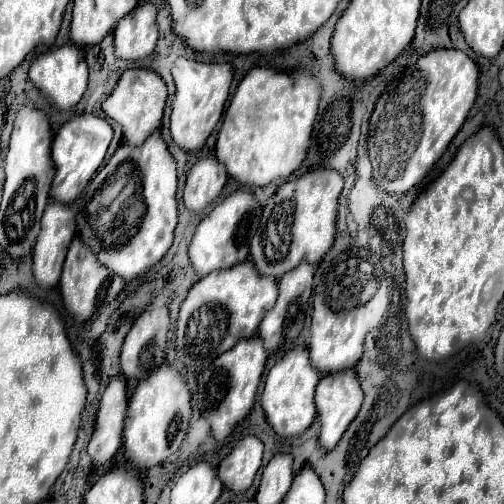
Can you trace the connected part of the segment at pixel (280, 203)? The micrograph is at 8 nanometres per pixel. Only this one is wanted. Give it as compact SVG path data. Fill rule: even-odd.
M315 168L293 182L285 182L277 188L275 196L265 204L261 212L259 228L251 240L251 260L259 268L261 276L283 276L299 262L321 262L329 252L335 238L337 198L343 188L343 176L333 168Z

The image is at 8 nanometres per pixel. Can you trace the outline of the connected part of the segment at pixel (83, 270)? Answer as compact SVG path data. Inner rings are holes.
M73 238L71 248L67 252L67 260L63 264L63 274L61 274L61 294L63 294L63 302L65 308L79 320L85 322L89 320L95 312L101 312L109 302L115 300L115 296L121 292L121 288L125 286L125 280L121 276L117 276L115 272L107 270L99 260L97 254L81 240L81 238Z

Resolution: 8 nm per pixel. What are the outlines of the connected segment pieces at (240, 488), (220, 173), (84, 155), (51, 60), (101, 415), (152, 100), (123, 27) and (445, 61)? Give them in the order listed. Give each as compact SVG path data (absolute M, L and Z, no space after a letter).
M243 436L219 464L219 478L235 492L245 492L261 468L263 442L257 436Z
M213 154L199 158L187 174L187 184L183 192L183 202L187 210L201 212L207 204L215 202L227 182L227 172Z
M77 114L59 128L53 140L53 154L51 154L55 162L55 170L57 170L53 184L51 184L53 200L71 204L83 192L83 188L89 184L97 168L101 166L111 138L113 138L113 128L107 124L107 120L95 114Z
M63 44L61 48L55 48L55 50L49 50L49 52L43 52L39 54L33 62L31 62L31 68L29 68L29 78L31 82L51 100L53 106L57 106L59 110L69 110L73 108L85 88L87 88L87 64L85 64L85 56L83 56L83 50L75 44Z
M113 376L99 402L97 424L87 452L95 466L111 460L121 448L121 432L127 410L127 386L123 376Z
M131 68L121 74L113 94L103 102L103 110L109 118L113 118L123 126L125 142L129 146L139 146L151 132L155 132L161 126L165 100L167 100L167 86L157 72L145 68Z
M141 2L139 8L119 20L113 36L117 56L123 60L139 60L153 52L159 30L155 24L157 8L153 2Z
M441 48L421 56L415 64L415 72L427 76L427 88L423 88L423 100L419 100L419 108L423 108L423 132L419 132L419 144L427 140L427 144L439 144L439 148L443 148L443 144L449 144L459 132L477 98L479 68L465 52Z

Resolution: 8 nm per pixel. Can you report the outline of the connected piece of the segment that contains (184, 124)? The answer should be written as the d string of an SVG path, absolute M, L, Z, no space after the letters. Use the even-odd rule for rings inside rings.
M177 58L175 66L171 68L171 74L177 86L171 112L173 142L183 150L199 150L207 142L209 134L213 132L215 124L223 114L233 80L233 68L227 62L219 64L219 62L197 62L189 58Z

